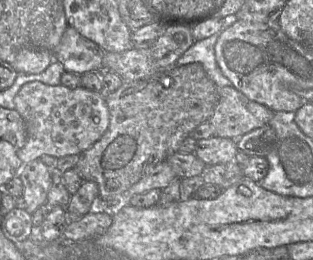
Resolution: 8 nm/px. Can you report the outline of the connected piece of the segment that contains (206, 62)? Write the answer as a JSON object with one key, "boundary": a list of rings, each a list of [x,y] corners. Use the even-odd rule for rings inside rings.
{"boundary":[[[220,33],[195,41],[194,44],[177,60],[176,65],[200,63],[208,77],[218,88],[231,86],[231,81],[225,77],[219,68],[215,58],[215,44]]]}

